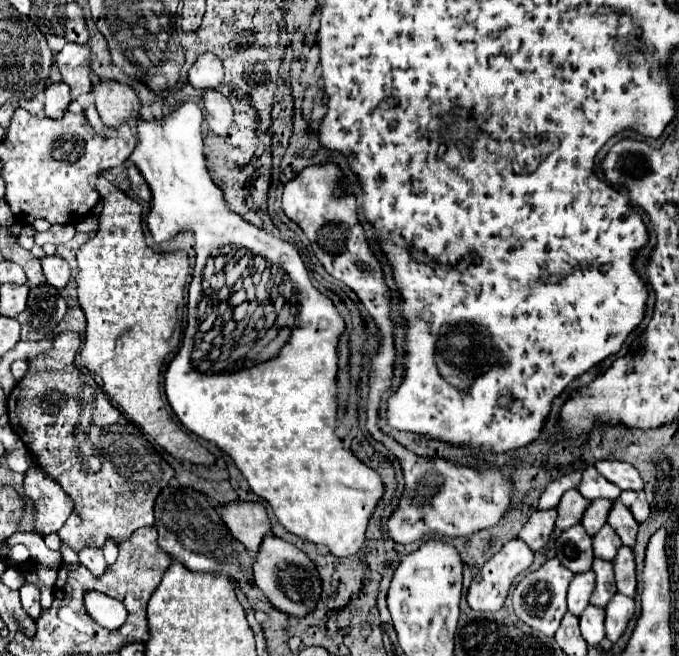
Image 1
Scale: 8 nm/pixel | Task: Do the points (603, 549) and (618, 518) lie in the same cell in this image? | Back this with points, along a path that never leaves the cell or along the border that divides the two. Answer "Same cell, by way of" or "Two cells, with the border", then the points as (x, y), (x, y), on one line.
Two cells, with the border (607, 524), (609, 524), (615, 530), (615, 533), (619, 535), (620, 540), (622, 541), (622, 546)

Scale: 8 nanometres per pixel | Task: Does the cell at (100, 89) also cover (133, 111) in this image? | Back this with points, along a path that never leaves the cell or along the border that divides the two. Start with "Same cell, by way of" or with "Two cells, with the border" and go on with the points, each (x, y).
Same cell, by way of (111, 106)

